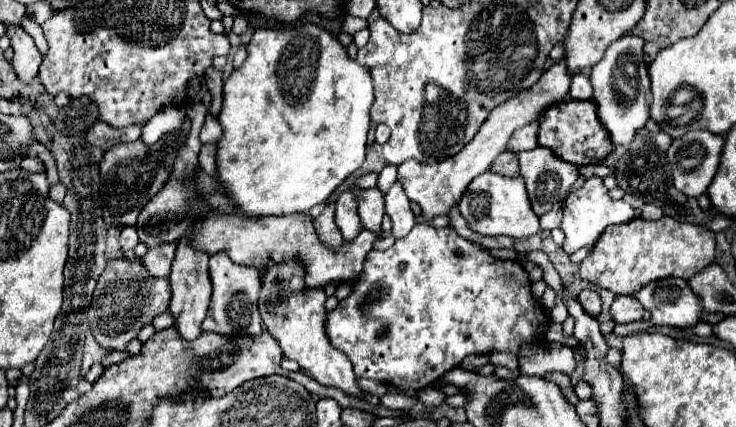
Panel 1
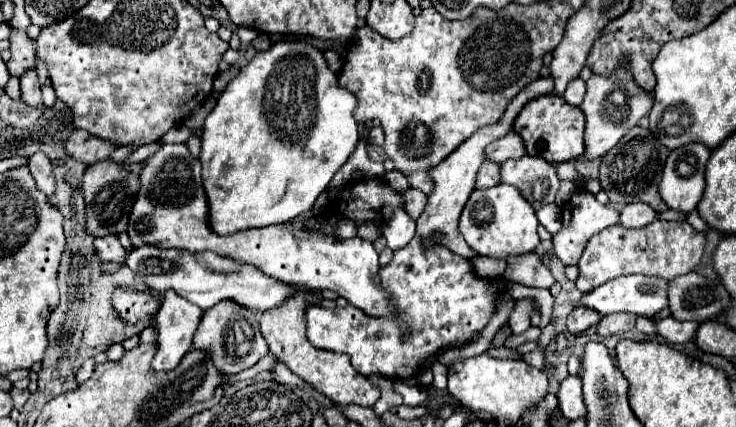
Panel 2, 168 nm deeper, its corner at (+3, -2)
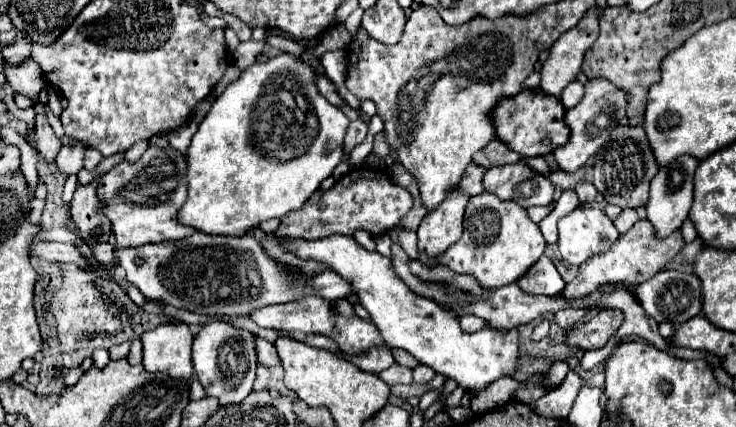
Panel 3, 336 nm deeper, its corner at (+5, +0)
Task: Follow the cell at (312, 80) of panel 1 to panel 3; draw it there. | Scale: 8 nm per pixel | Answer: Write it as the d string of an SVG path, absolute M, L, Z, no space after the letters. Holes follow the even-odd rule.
M280 54L276 58L270 58L266 62L256 62L250 68L242 70L240 78L232 84L228 84L228 88L218 96L218 100L212 104L210 112L206 114L206 118L202 120L202 124L198 126L198 132L192 138L192 144L186 152L186 160L188 160L188 200L182 206L182 210L178 212L178 220L182 220L182 224L198 228L204 234L226 234L226 236L242 236L246 230L254 228L256 224L270 220L270 218L282 218L292 210L298 210L304 206L304 202L318 190L320 182L326 180L332 170L342 162L344 158L344 136L348 130L350 120L346 118L346 114L332 106L320 92L318 86L314 84L316 80L316 70L312 66L308 66L306 62L302 62L302 58L294 56L294 54Z

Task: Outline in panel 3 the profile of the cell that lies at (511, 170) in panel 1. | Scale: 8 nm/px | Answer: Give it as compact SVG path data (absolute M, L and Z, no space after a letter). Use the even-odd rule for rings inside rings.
M474 162L468 164L464 176L462 176L462 182L460 182L460 188L462 192L466 192L468 196L476 196L476 194L482 194L484 192L484 186L482 186L482 176L486 174L486 170Z

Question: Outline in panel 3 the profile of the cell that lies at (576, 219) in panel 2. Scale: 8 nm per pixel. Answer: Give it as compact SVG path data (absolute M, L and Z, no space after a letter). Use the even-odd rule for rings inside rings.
M578 206L558 220L560 256L576 266L598 252L606 252L618 236L612 220L600 208Z

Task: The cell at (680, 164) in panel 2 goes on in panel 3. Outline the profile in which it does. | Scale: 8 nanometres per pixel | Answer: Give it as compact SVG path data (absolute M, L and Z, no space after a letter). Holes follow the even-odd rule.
M678 156L676 160L666 164L666 168L660 168L654 180L650 182L650 200L646 204L646 212L648 212L648 220L654 226L654 232L660 238L666 238L670 236L670 232L678 230L684 218L688 216L692 208L692 200L694 200L692 186L694 186L696 168L698 168L698 160L694 160L694 156Z

